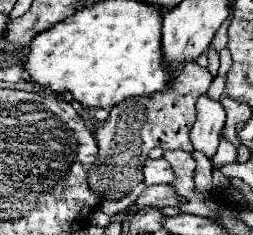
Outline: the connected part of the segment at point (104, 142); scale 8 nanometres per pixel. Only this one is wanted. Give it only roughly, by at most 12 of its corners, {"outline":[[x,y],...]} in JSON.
{"outline":[[188,62],[162,92],[126,98],[94,132],[88,188],[116,202],[150,148],[194,150],[210,72]]}

